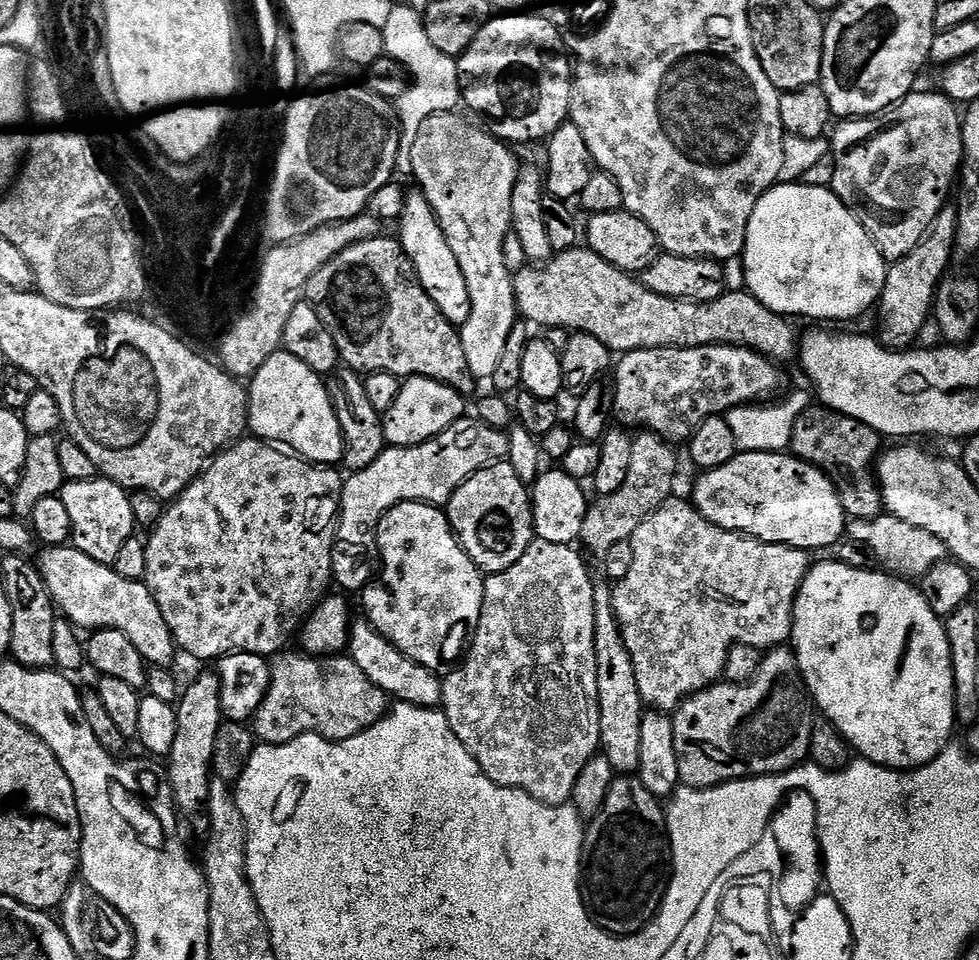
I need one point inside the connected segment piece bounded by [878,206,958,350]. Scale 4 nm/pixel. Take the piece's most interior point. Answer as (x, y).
(907, 304)

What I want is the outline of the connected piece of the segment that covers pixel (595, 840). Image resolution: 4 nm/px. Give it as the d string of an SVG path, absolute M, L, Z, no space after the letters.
M617 775L606 794L606 802L602 806L602 810L596 816L591 817L584 833L584 847L580 849L580 866L580 895L584 898L584 905L589 916L601 930L609 932L612 936L633 936L636 932L643 930L656 917L656 912L664 901L670 875L670 845L666 835L666 812L657 796L650 794L650 790L646 790L646 786L642 786L642 782L635 775Z

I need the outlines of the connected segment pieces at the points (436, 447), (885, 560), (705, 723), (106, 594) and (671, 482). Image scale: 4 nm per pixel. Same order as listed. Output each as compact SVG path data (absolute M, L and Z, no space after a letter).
M461 418L424 444L416 444L413 448L385 447L378 462L366 466L366 470L351 473L344 482L336 541L332 547L332 579L335 587L345 588L340 589L345 593L359 593L373 583L378 572L374 563L378 556L376 531L380 520L390 509L408 500L447 505L462 482L469 480L478 470L501 463L507 454L507 431L486 426L475 418Z
M882 514L873 520L852 520L846 528L847 539L863 542L870 546L876 555L876 563L883 571L898 576L909 582L919 581L938 562L949 559L950 553L946 545L934 534L926 530L918 530L918 526L910 526L908 522L902 522L897 516Z
M781 646L763 653L754 678L745 684L717 682L683 700L672 716L674 750L678 754L678 774L686 788L716 788L731 780L753 776L776 776L808 760L814 705L804 685L804 677L791 647Z
M48 546L43 551L38 567L53 605L63 619L80 630L122 630L149 665L158 668L171 665L171 660L178 656L176 640L170 634L170 626L166 626L166 618L162 618L162 610L158 610L158 602L154 602L147 584L122 578L115 567L94 562L90 554L82 554L82 550L74 546Z
M647 430L641 431L633 439L632 445L634 454L626 482L622 482L622 487L614 490L614 494L593 499L582 522L579 543L584 544L585 553L593 552L596 558L603 558L606 550L612 549L618 542L631 540L634 530L638 530L638 526L642 526L642 522L646 522L646 518L650 518L650 514L658 511L673 495L672 487L676 484L676 452L672 448L675 447L655 432Z

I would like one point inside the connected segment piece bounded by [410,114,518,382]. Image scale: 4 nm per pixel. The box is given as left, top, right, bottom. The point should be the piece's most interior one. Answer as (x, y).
(467, 175)

